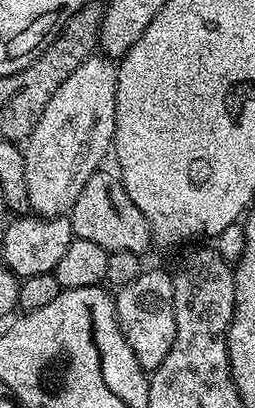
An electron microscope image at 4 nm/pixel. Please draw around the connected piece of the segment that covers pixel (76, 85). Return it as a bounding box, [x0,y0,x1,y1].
[24,55,117,216]

